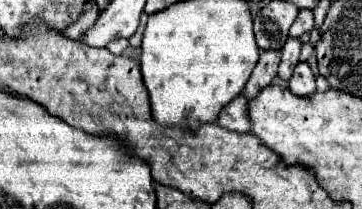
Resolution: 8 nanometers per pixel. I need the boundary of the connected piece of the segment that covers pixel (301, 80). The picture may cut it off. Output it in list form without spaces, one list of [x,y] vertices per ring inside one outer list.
[[[299,62],[295,66],[293,76],[289,80],[289,90],[295,92],[297,96],[307,96],[307,94],[315,92],[315,76],[307,62]]]

